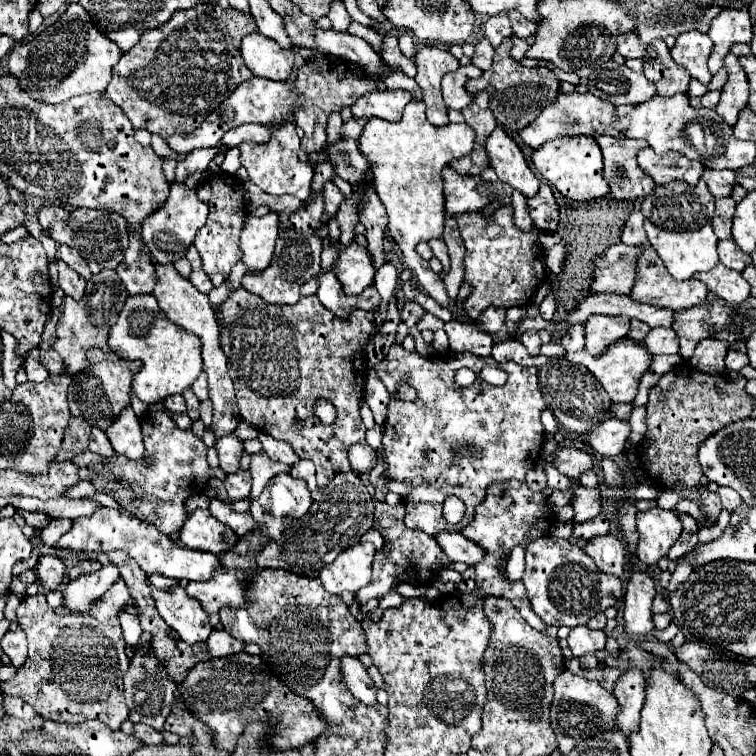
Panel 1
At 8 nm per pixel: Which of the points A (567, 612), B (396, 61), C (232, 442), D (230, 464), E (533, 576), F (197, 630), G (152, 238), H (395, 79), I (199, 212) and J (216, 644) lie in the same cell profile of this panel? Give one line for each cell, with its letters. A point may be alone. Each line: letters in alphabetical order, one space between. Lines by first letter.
A E
B
C D
F
G I
H
J

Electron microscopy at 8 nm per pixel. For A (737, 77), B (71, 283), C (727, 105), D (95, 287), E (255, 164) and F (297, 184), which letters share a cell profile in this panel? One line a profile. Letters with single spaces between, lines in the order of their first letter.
A C
B
D
E F

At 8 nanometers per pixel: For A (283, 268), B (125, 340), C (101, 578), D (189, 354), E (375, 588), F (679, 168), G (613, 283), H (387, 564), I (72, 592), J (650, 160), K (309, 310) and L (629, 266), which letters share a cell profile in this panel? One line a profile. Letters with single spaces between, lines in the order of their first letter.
A
B D
C I
E H
F J
G L
K

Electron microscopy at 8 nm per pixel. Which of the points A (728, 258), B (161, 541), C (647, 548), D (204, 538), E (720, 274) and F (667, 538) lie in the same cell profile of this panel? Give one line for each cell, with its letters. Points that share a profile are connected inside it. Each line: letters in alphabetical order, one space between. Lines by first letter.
A
B
C F
D
E

